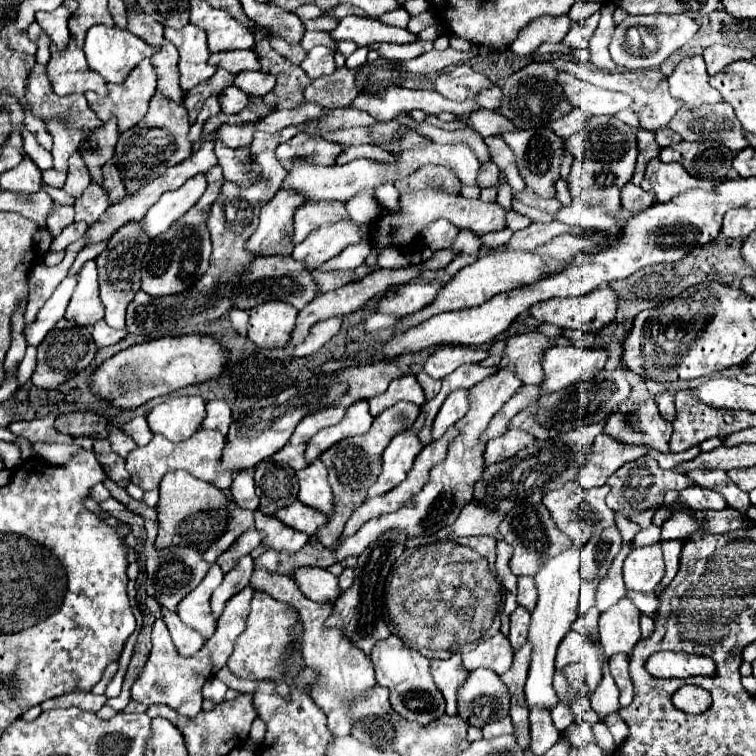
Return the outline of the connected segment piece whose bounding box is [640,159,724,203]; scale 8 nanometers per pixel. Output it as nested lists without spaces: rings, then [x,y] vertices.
[[[652,159],[646,167],[644,179],[642,179],[642,189],[650,191],[656,195],[658,203],[666,203],[672,197],[688,191],[688,189],[704,189],[704,191],[714,191],[718,185],[724,183],[724,179],[718,181],[708,181],[708,179],[696,179],[686,173],[686,169],[678,163],[662,163],[658,159]]]

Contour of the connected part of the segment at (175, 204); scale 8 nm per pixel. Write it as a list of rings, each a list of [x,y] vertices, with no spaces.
[[[196,175],[194,179],[188,179],[180,189],[166,191],[162,199],[150,207],[146,217],[140,221],[140,229],[148,239],[158,237],[166,231],[176,219],[180,219],[204,193],[206,189],[206,177]]]

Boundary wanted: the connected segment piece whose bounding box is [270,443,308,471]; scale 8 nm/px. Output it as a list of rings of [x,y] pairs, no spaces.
[[[288,443],[280,453],[272,455],[270,461],[276,461],[276,463],[284,463],[284,465],[290,465],[294,471],[300,471],[304,469],[308,463],[304,459],[304,451],[306,451],[306,445],[292,445]]]

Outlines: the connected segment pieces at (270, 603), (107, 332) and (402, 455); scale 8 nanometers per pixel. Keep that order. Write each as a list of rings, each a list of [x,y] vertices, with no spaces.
[[[254,593],[250,613],[246,617],[246,629],[236,639],[234,653],[228,659],[228,667],[236,677],[242,679],[270,679],[282,681],[282,655],[286,655],[286,643],[290,641],[290,627],[302,627],[294,607],[278,603],[268,593]]]
[[[104,319],[94,323],[94,327],[92,327],[92,337],[94,337],[96,347],[114,345],[120,339],[124,339],[124,335],[126,335],[126,329],[112,329],[112,327],[108,327],[108,323]]]
[[[422,415],[414,421],[414,425],[408,431],[398,433],[390,441],[390,445],[384,451],[384,469],[376,483],[368,489],[368,497],[384,495],[406,479],[406,473],[410,471],[416,455],[422,451],[422,445],[418,443],[418,439],[414,439],[414,431],[418,427],[422,427]]]

